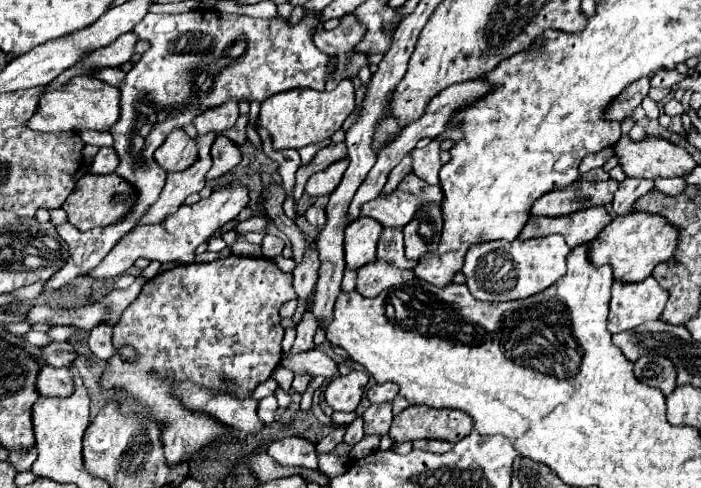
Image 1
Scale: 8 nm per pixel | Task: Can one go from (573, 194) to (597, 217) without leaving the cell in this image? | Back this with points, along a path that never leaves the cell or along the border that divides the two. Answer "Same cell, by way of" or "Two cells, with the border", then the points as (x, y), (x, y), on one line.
Two cells, with the border (530, 218), (540, 218), (541, 216), (558, 218), (561, 216), (573, 215), (575, 212), (585, 211), (589, 208), (605, 205)

